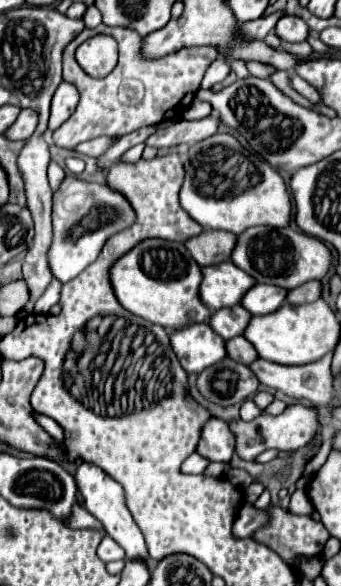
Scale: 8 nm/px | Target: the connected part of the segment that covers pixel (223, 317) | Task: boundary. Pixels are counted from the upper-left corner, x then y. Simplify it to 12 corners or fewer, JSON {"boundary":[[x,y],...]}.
{"boundary":[[242,305],[220,309],[210,327],[226,341],[248,327],[252,313]]}

